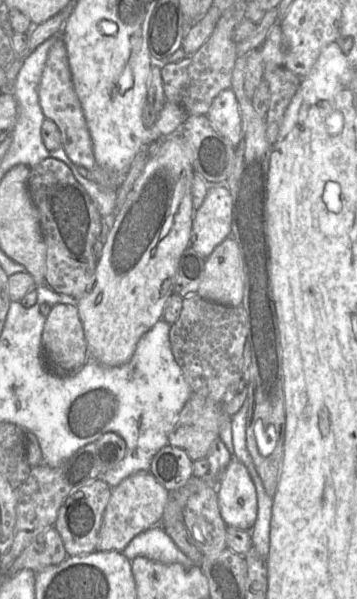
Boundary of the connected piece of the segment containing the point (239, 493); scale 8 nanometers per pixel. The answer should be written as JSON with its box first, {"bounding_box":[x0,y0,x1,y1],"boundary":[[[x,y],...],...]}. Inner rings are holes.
{"bounding_box":[217,457,257,531],"boundary":[[[232,457],[217,485],[221,516],[228,527],[251,531],[257,518],[257,493],[245,465]]]}

